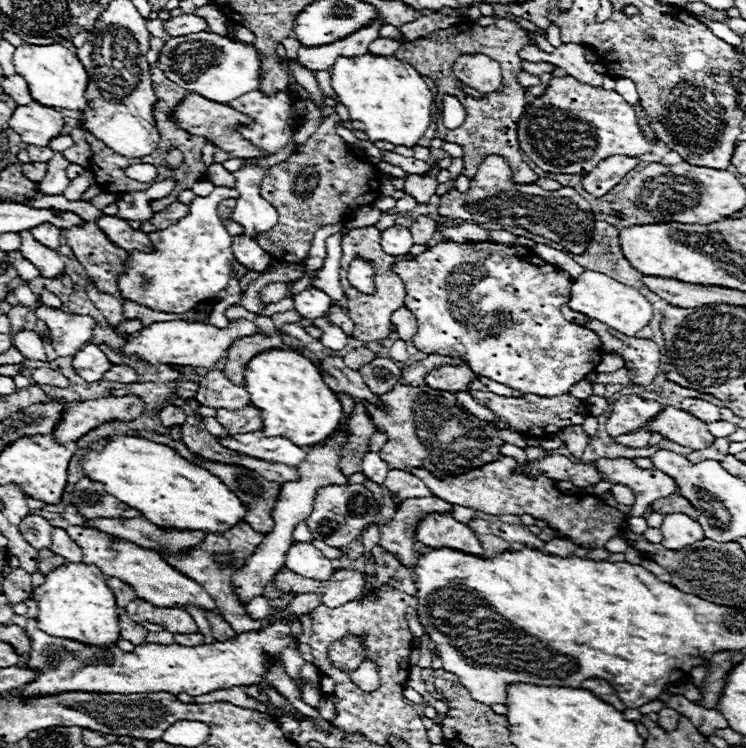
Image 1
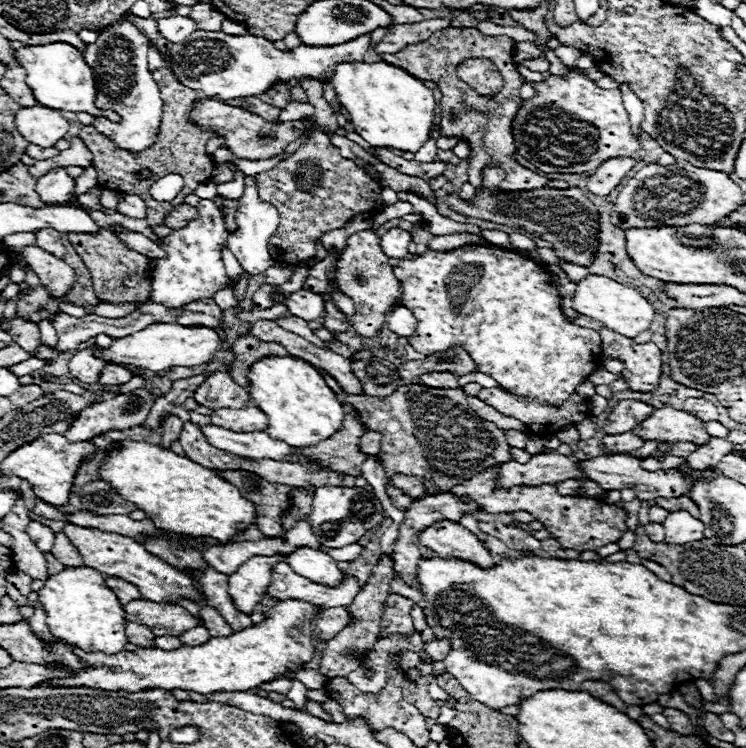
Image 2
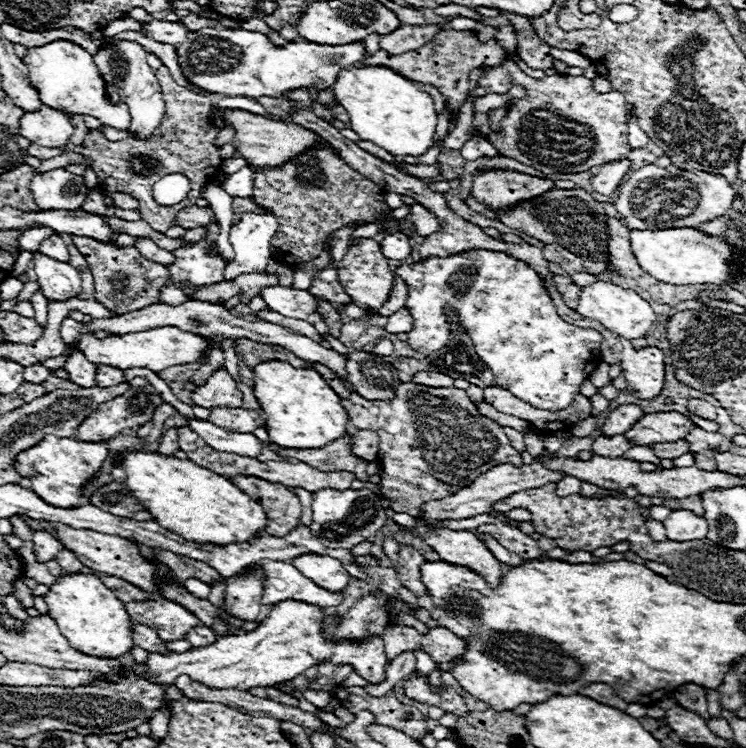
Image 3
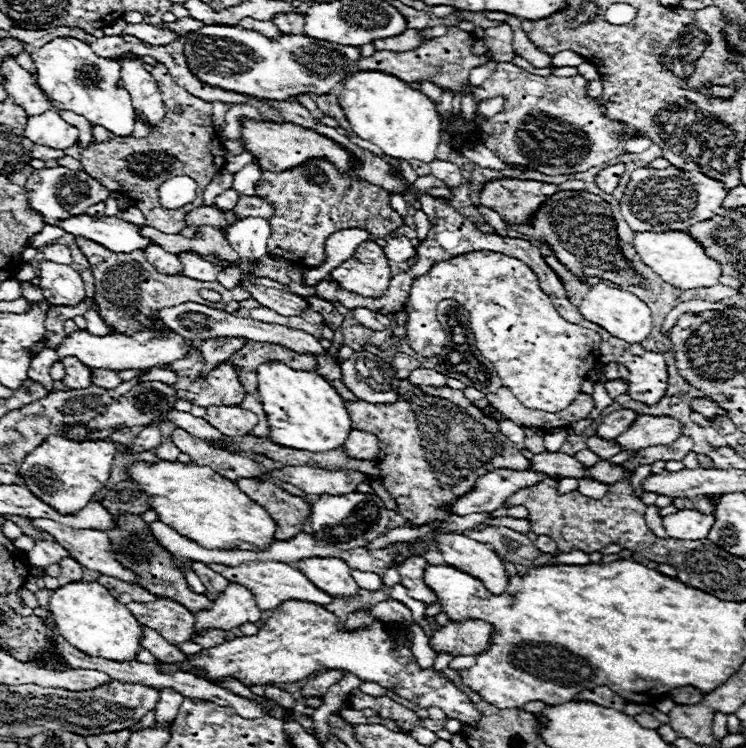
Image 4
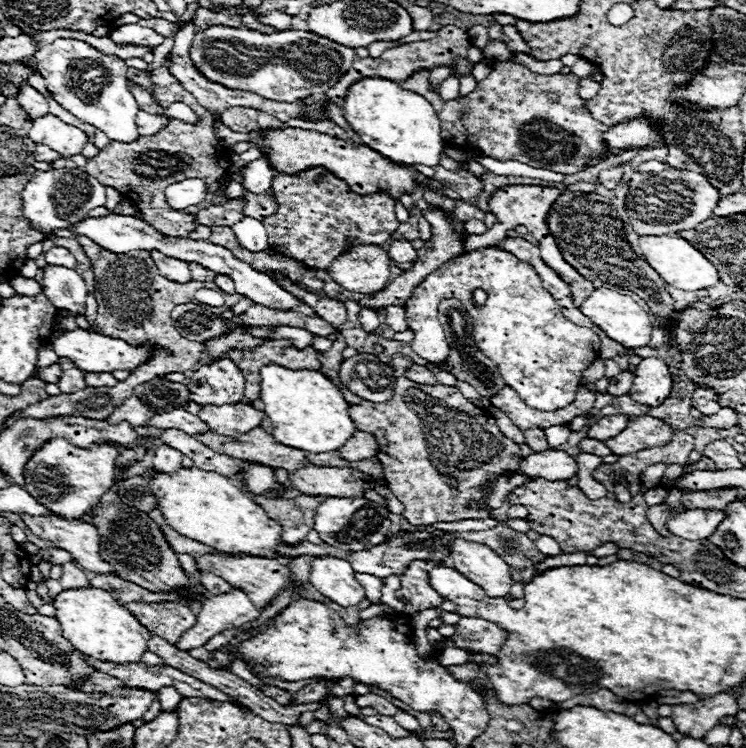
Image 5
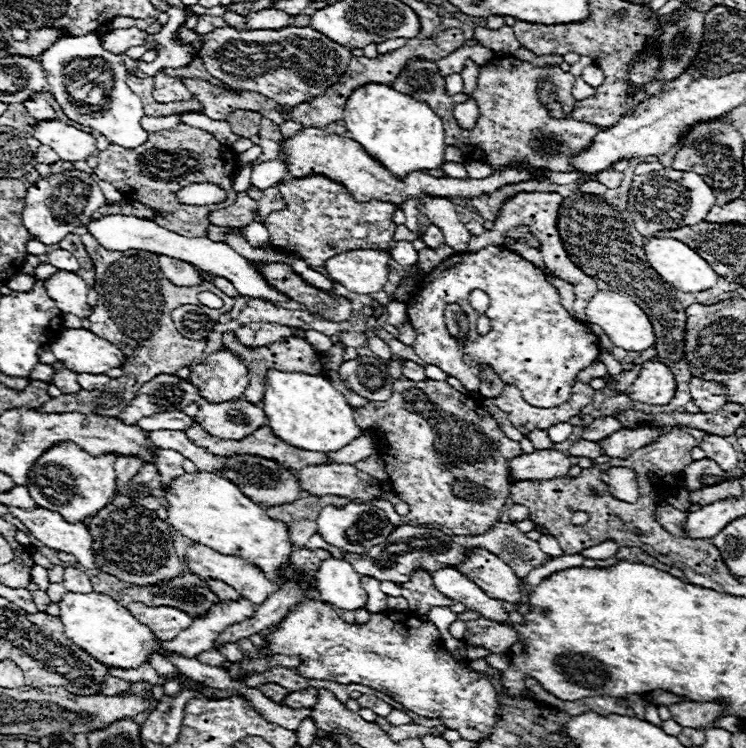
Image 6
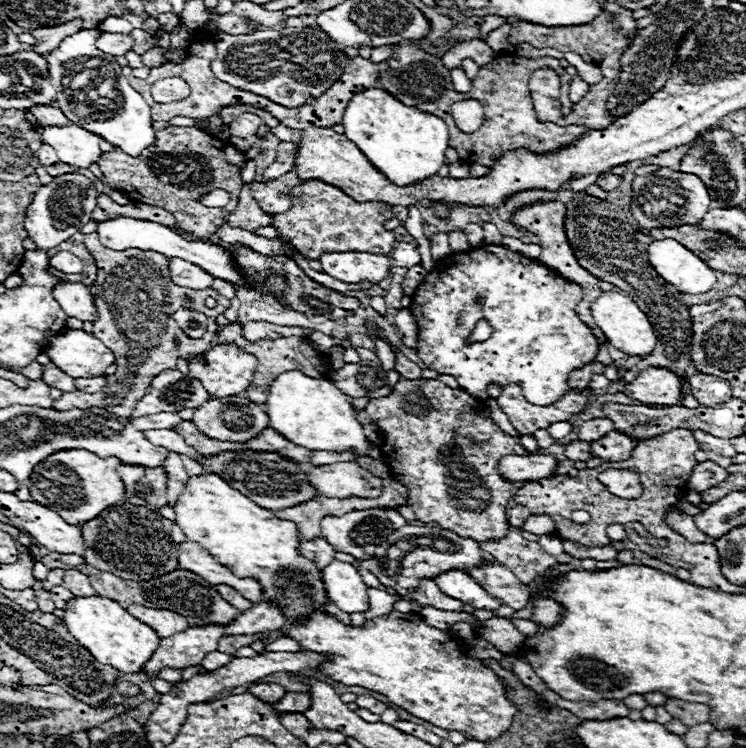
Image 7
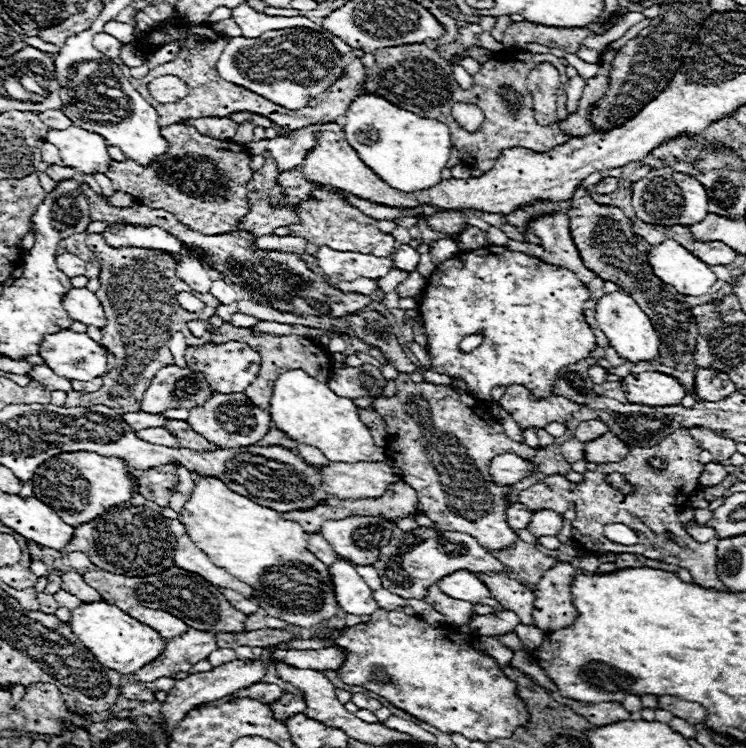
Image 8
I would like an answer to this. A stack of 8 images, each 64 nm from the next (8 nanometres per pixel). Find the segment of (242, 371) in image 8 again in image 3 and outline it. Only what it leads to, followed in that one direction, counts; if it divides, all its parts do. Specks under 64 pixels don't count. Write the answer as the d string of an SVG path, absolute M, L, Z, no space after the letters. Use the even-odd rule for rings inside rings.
M226 368L216 370L202 386L190 394L196 406L242 406L242 392L238 390L236 380L226 372Z

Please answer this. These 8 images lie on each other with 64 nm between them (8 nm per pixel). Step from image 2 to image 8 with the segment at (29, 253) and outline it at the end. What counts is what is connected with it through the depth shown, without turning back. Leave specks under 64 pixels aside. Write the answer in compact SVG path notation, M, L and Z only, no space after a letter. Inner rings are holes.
M72 288L64 296L64 310L72 320L78 320L86 326L104 328L106 326L106 314L104 308L94 292L88 288Z

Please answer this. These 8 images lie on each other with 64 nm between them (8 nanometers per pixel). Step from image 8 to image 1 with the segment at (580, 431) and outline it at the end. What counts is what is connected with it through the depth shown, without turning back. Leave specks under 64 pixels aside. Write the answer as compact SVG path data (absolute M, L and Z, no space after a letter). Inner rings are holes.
M622 396L612 406L610 418L606 420L606 432L610 436L636 432L662 410L664 408L654 400L644 400L640 396Z

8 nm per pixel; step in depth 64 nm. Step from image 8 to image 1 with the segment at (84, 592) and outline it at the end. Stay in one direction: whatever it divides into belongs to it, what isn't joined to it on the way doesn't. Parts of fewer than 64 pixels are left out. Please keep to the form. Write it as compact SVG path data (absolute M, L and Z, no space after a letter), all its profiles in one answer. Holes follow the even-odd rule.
M54 528L52 530L52 546L50 550L58 556L62 556L66 562L82 562L82 552L80 548L70 540L70 536L66 534L66 530L62 528Z

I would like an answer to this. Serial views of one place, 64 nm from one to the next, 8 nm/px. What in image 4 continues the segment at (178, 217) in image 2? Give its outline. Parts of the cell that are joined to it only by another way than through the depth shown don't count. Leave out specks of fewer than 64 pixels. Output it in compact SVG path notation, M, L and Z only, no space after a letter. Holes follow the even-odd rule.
M202 206L186 214L188 226L230 226L234 222L238 222L238 216L234 216L232 212L216 214L214 206Z

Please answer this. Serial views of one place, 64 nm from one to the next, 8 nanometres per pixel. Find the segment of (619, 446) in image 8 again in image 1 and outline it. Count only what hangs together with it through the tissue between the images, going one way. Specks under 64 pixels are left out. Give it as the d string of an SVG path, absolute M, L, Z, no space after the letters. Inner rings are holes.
M666 406L664 412L656 416L656 420L650 420L648 424L644 424L644 430L652 434L658 432L666 440L672 440L682 446L690 446L694 450L702 450L710 446L714 440L714 436L708 432L702 420L674 406Z

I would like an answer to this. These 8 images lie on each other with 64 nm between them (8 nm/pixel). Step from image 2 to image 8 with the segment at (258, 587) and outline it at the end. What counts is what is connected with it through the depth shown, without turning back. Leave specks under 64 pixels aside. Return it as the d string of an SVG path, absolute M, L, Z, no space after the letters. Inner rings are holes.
M188 628L186 634L172 638L166 644L164 654L160 654L158 660L152 664L140 668L140 672L132 674L136 682L156 682L164 676L174 676L178 672L188 672L196 662L204 660L214 652L216 640L214 632L200 632L194 628Z

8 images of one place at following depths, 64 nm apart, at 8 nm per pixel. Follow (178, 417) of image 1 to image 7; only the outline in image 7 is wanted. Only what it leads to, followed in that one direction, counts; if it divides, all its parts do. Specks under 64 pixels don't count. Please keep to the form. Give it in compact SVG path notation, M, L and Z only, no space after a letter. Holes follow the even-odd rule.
M170 452L162 466L168 472L168 506L174 506L176 500L180 498L180 492L184 492L184 484L188 482L190 476L186 474L182 458L176 452Z

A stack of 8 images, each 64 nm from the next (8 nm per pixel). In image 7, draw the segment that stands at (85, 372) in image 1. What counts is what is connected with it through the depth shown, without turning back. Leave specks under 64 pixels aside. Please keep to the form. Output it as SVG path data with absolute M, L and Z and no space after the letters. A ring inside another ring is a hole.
M46 364L44 372L42 372L42 380L50 386L50 388L58 388L62 392L74 392L74 378L70 378L68 374L60 372L54 364Z

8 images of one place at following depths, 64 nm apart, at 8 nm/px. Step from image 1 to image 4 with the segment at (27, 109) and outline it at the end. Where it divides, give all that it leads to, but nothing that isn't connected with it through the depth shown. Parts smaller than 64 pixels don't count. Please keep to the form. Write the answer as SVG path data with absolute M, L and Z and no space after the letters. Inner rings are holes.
M48 110L40 116L30 116L24 136L34 144L42 144L54 150L66 150L78 144L78 128L66 124L54 110Z

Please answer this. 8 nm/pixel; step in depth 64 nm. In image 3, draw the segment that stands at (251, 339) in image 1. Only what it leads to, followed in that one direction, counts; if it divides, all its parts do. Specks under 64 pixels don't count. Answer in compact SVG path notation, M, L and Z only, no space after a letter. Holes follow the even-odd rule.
M238 338L236 340L236 356L242 362L240 364L240 382L252 388L254 384L254 366L260 362L268 360L288 360L295 368L309 368L310 364L303 359L294 356L292 352L284 350L282 346L264 346L260 342L252 342L248 338Z

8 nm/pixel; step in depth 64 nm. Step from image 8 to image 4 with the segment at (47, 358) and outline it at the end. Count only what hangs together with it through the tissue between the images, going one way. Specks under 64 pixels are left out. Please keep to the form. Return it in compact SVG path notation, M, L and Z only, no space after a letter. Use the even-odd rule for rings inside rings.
M76 330L72 336L66 336L56 350L60 360L66 356L76 356L84 366L98 370L98 368L108 368L108 370L142 370L142 368L154 368L154 366L164 366L168 362L174 362L178 358L184 358L186 348L194 344L192 340L186 340L172 332L170 336L160 336L156 332L142 332L136 336L122 336L122 334L108 334L108 336L94 336L86 330Z

